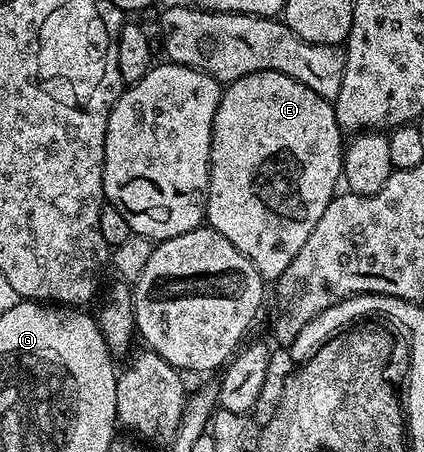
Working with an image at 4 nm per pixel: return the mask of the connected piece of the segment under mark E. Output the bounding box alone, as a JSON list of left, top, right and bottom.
[205,71,343,280]

